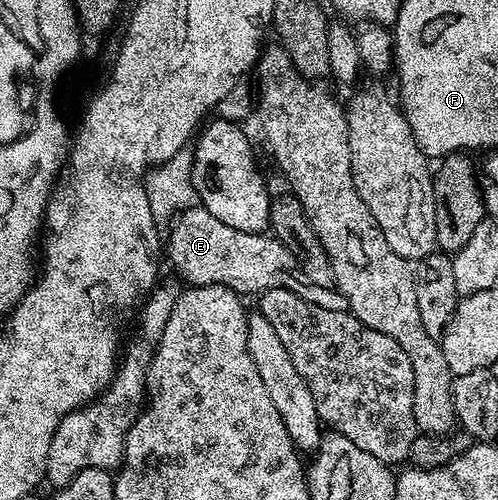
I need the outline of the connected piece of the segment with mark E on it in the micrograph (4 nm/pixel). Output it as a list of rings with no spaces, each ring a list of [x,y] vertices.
[[[204,208],[184,211],[173,224],[169,242],[167,238],[169,258],[177,265],[178,272],[185,274],[189,286],[219,284],[242,296],[257,296],[271,288],[287,288],[321,308],[331,308],[333,312],[349,309],[349,301],[341,295],[340,290],[310,286],[303,281],[300,273],[292,274],[289,271],[298,269],[299,258],[280,237],[268,233],[239,232],[239,228],[223,224],[223,220],[215,220],[215,216],[208,214]]]

